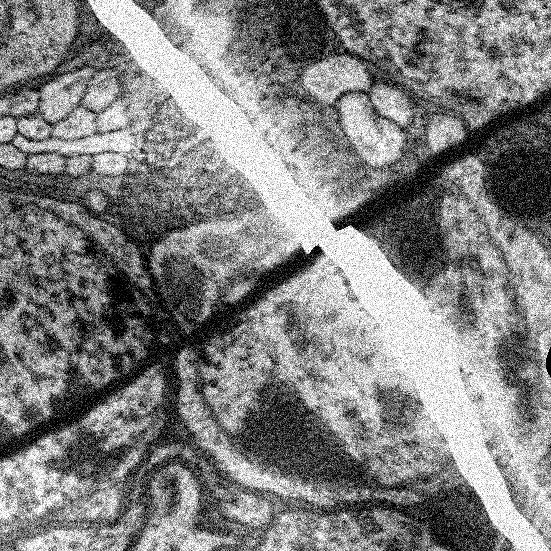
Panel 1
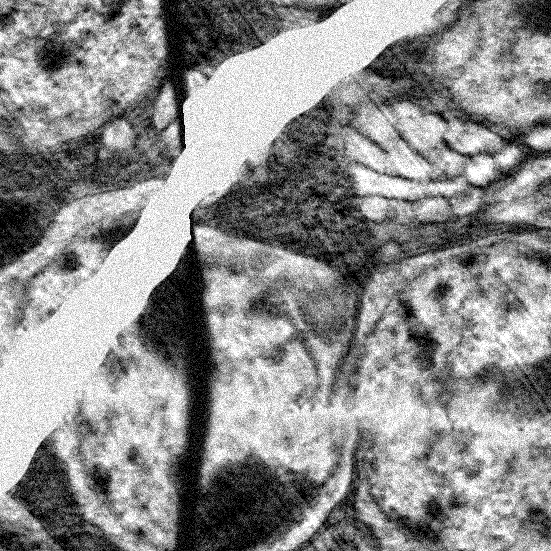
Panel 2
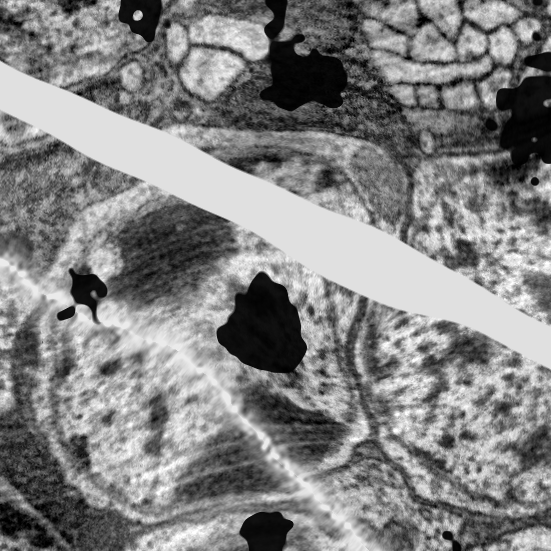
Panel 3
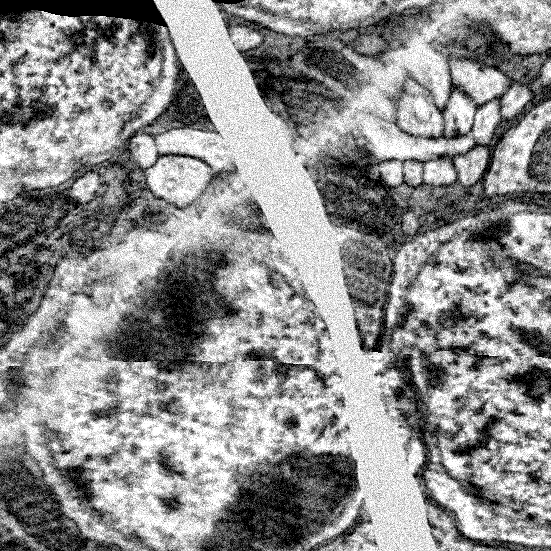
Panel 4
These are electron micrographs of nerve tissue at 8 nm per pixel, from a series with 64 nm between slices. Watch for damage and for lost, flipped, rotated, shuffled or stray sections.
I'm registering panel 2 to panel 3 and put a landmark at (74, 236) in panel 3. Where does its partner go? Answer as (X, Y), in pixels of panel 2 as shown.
(68, 220)

